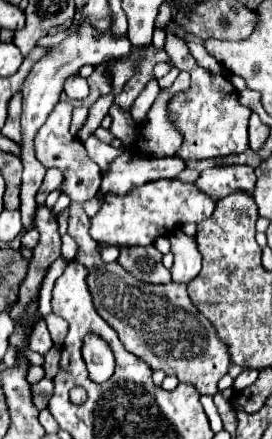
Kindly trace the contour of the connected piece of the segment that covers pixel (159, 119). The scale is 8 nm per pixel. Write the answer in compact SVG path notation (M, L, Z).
M180 72L176 82L168 90L162 90L158 94L154 106L146 114L146 122L136 128L138 150L144 150L146 154L150 154L154 158L168 156L170 152L178 150L178 146L182 144L182 136L168 118L168 104L174 94L186 92L188 88L190 88L190 74Z

